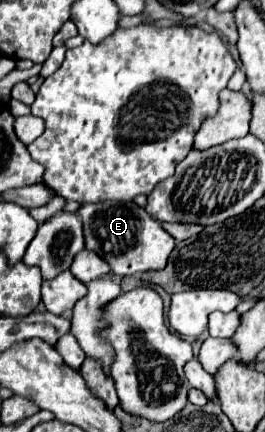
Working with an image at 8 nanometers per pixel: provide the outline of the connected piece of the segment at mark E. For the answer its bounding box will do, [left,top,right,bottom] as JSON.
[81,202,175,276]

